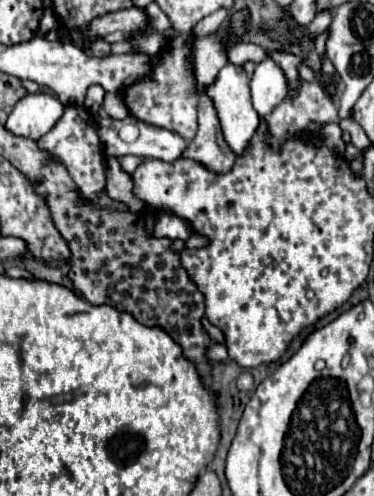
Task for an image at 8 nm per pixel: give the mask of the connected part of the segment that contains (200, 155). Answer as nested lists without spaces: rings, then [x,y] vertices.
[[[203,92],[199,94],[199,130],[197,136],[187,144],[183,156],[205,164],[207,168],[219,174],[229,172],[237,158],[237,154],[223,140],[217,112]]]

